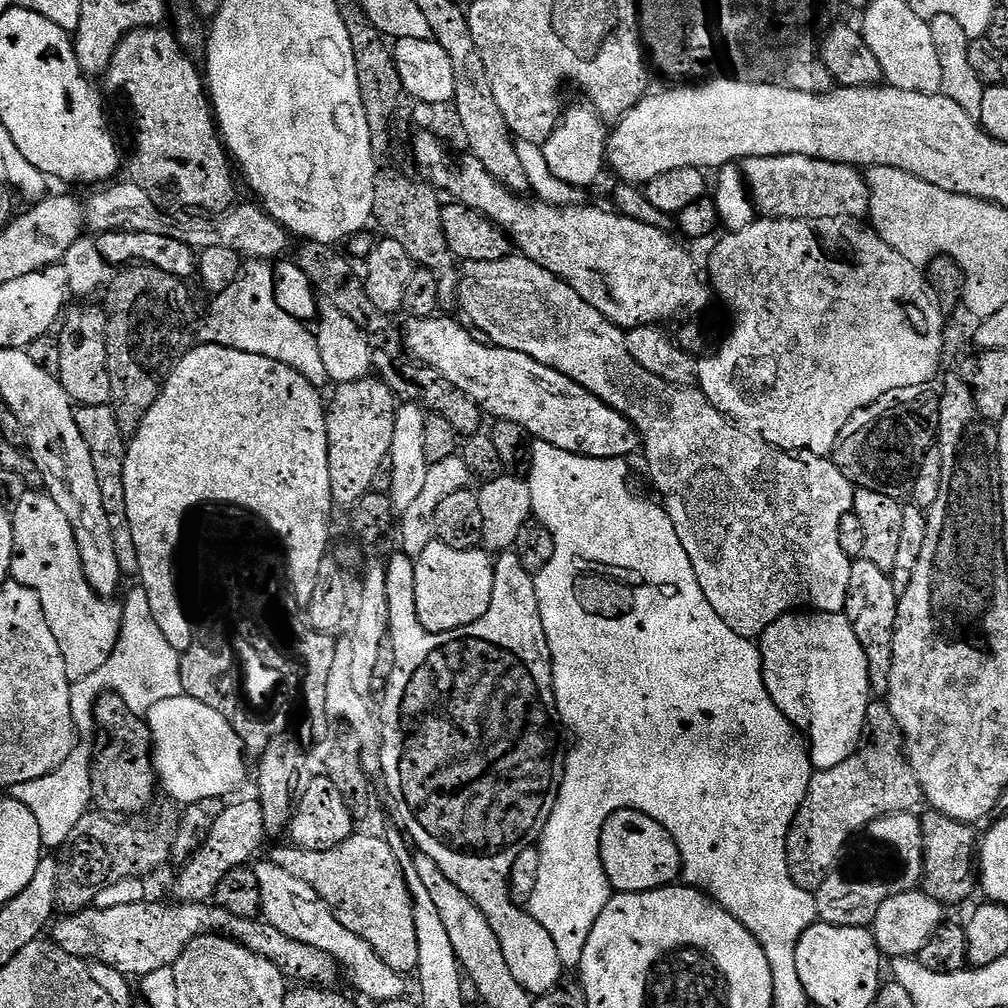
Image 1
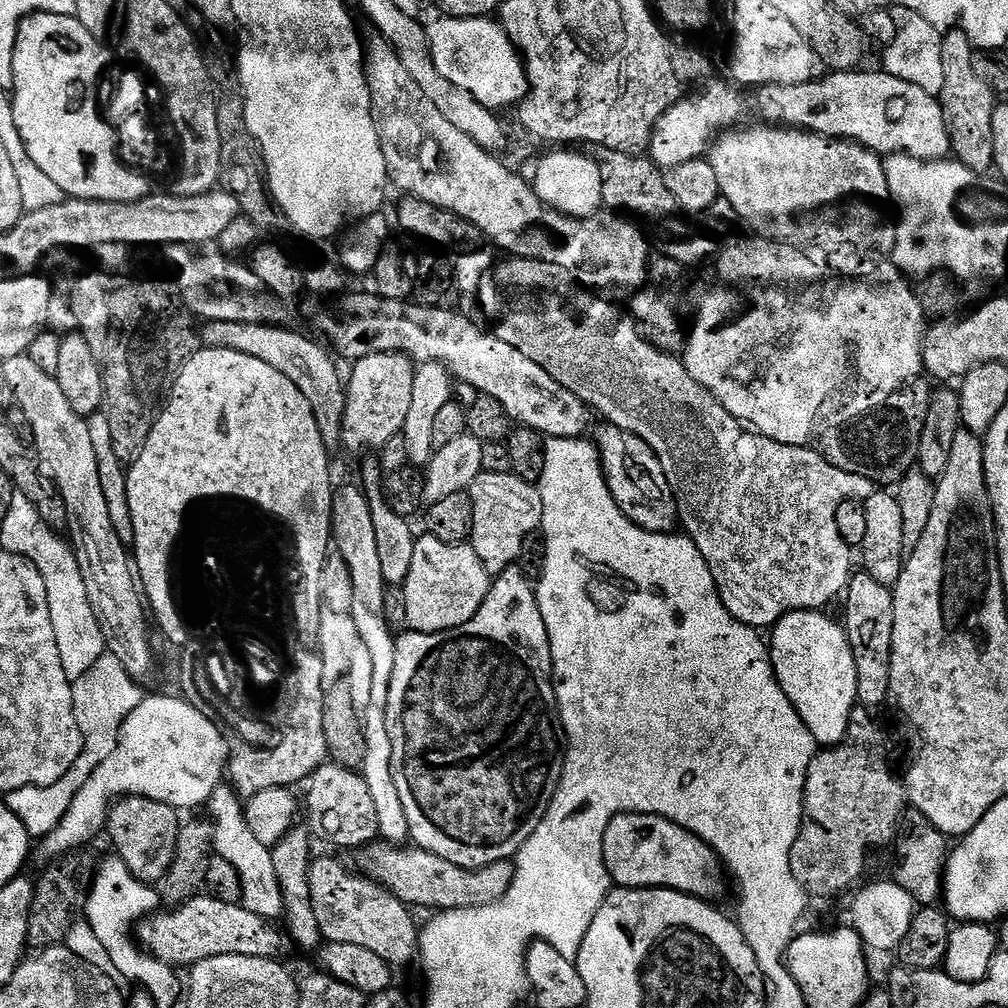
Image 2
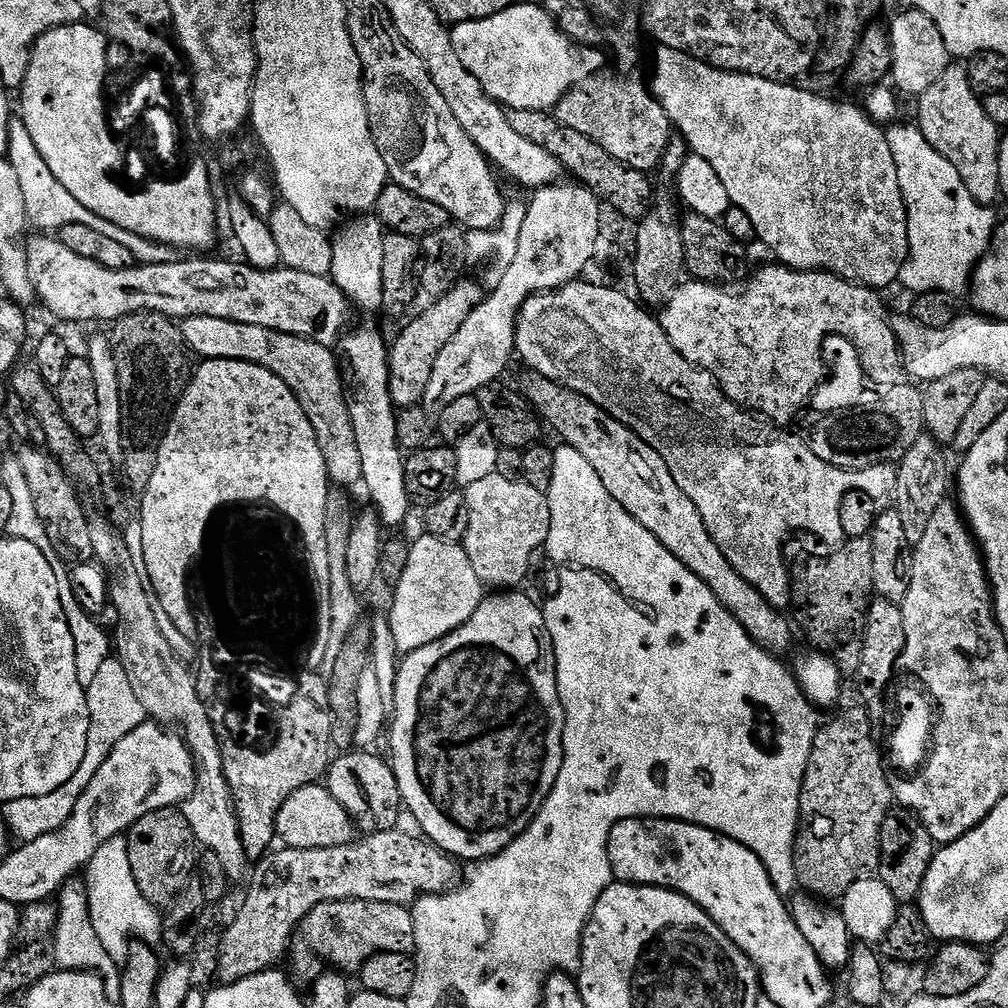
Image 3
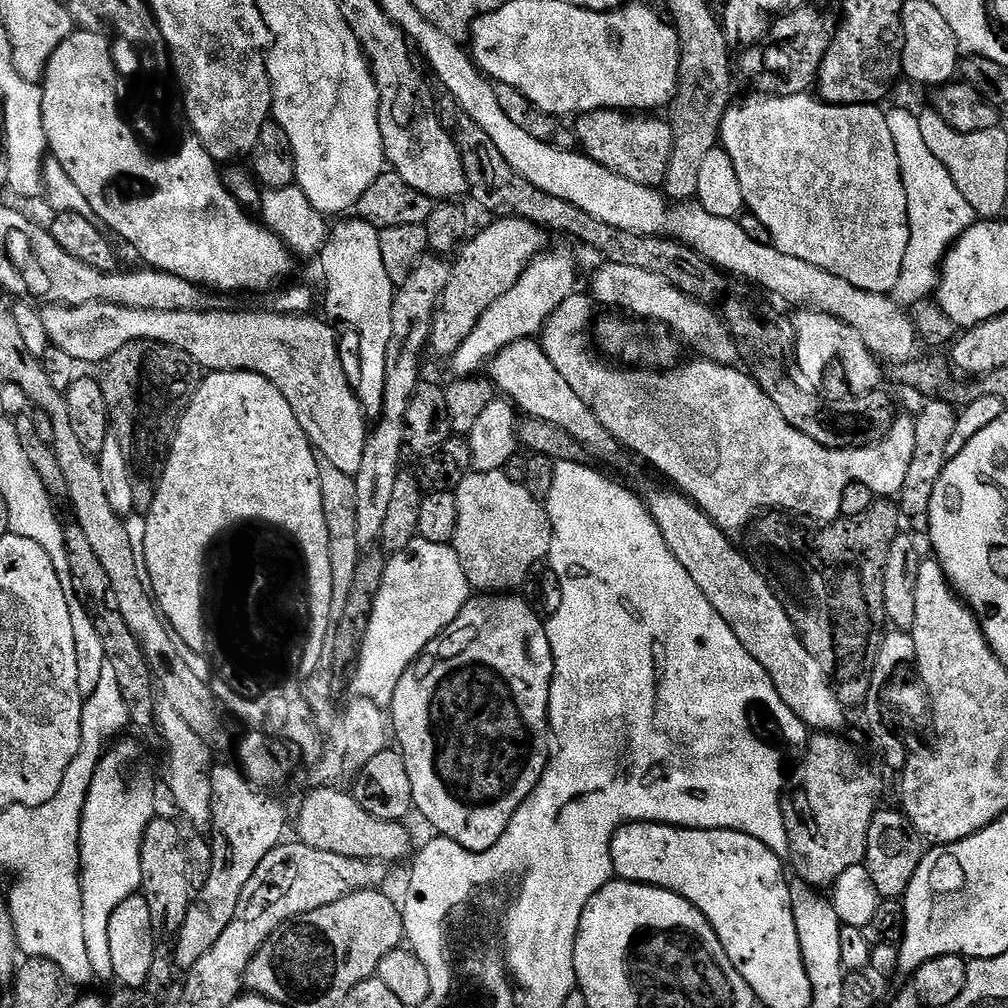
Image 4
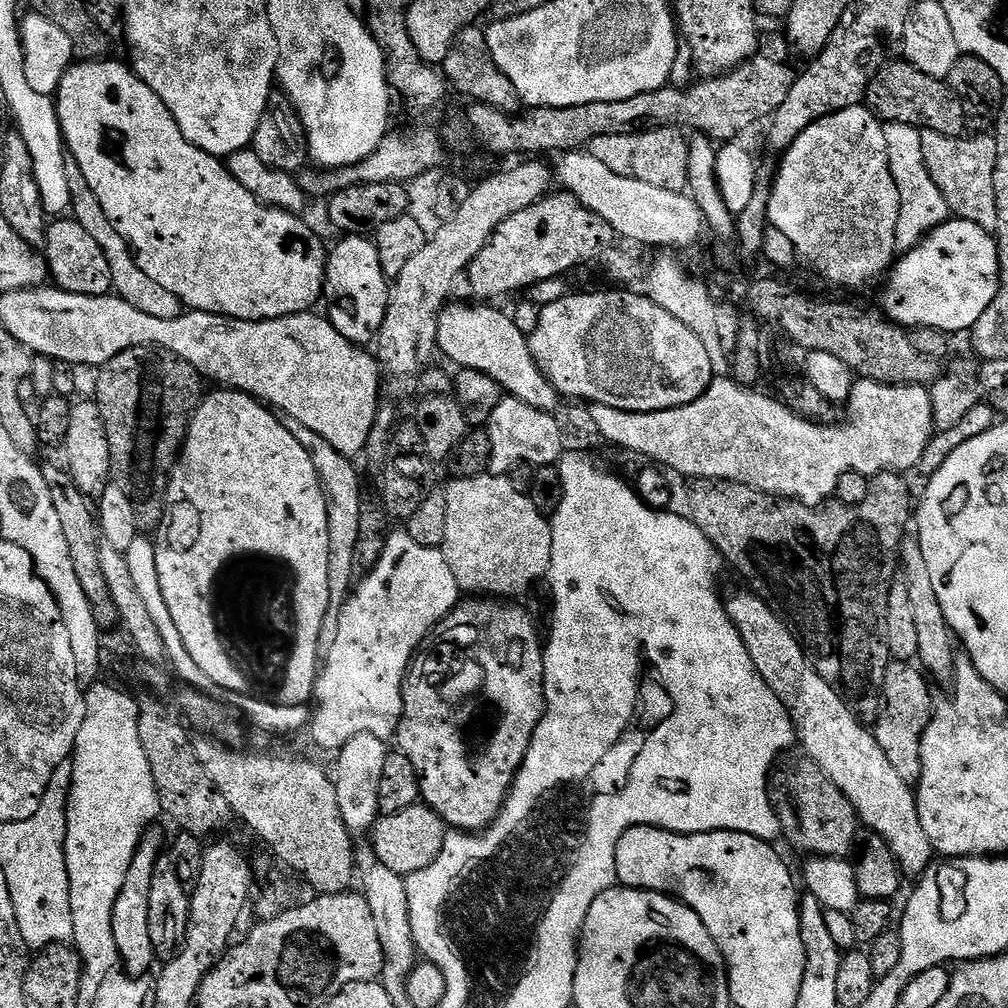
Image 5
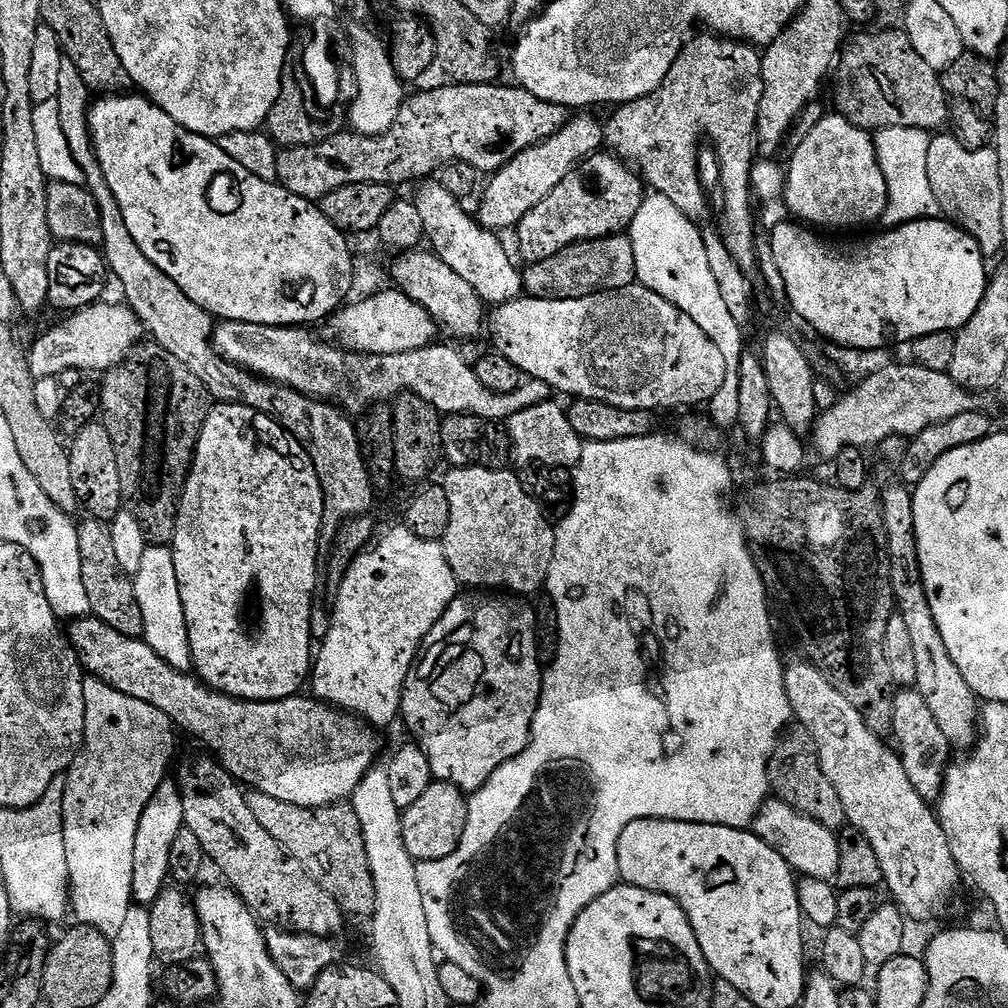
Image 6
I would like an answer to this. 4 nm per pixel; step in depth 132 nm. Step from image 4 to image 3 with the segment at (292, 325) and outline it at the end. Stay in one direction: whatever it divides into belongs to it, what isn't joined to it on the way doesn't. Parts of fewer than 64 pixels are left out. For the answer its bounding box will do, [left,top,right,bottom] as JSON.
[182,316,364,490]

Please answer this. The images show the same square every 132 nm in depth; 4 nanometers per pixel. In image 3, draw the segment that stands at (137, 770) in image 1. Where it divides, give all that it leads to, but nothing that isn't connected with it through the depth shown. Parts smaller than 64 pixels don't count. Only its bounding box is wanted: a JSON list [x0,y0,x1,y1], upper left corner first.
[126,807,194,906]

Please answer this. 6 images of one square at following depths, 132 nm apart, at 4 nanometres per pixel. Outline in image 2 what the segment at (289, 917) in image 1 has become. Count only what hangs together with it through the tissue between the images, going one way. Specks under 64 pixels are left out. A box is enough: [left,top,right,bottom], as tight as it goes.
[206,786,284,921]

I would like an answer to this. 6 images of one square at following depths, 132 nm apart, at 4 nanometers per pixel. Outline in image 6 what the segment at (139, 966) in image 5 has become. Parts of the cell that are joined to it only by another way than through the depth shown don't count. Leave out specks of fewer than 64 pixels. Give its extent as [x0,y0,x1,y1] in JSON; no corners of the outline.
[132,778,184,906]

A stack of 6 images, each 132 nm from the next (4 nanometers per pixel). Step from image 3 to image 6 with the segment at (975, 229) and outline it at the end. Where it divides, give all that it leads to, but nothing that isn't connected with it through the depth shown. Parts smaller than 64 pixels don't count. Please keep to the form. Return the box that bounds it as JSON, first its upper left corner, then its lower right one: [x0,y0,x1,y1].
[875,128,941,229]

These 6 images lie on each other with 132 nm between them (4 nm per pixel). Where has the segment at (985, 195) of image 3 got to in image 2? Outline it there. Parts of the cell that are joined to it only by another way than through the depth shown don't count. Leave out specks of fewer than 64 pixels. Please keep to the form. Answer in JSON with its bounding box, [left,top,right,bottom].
[939,30,998,174]

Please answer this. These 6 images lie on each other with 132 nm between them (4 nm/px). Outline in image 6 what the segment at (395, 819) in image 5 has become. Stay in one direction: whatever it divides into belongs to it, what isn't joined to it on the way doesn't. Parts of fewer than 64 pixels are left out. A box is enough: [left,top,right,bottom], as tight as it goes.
[400,782,468,862]

